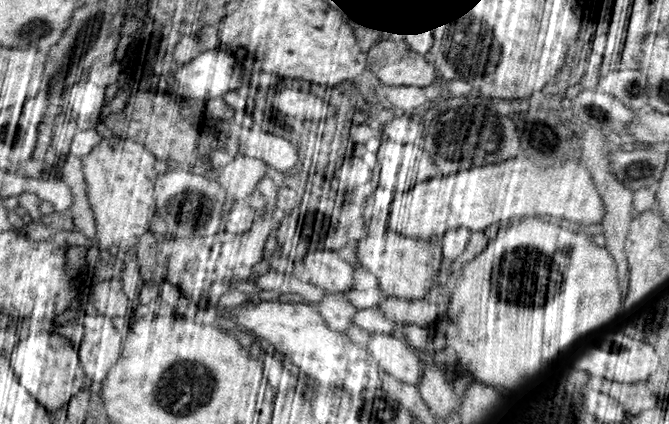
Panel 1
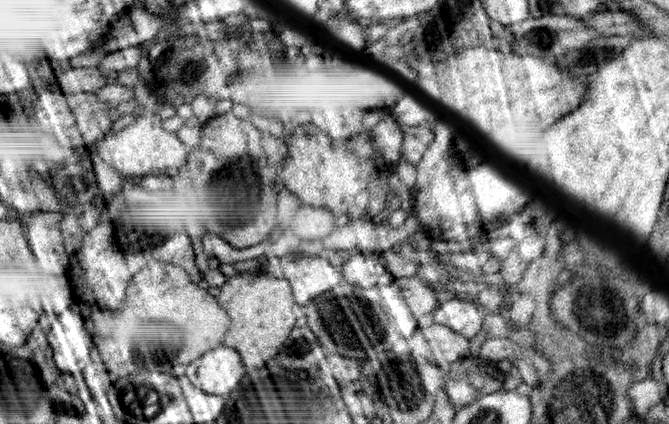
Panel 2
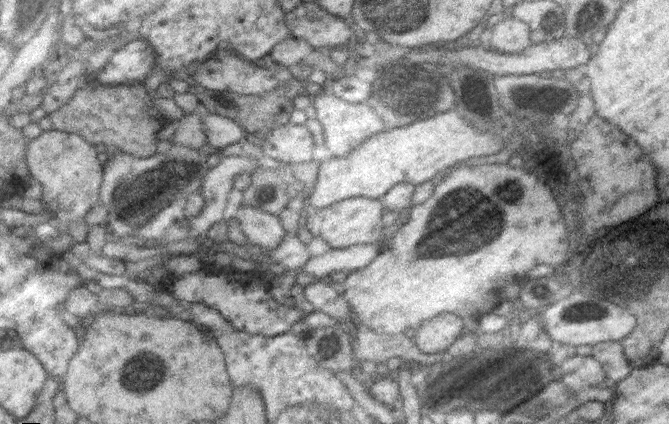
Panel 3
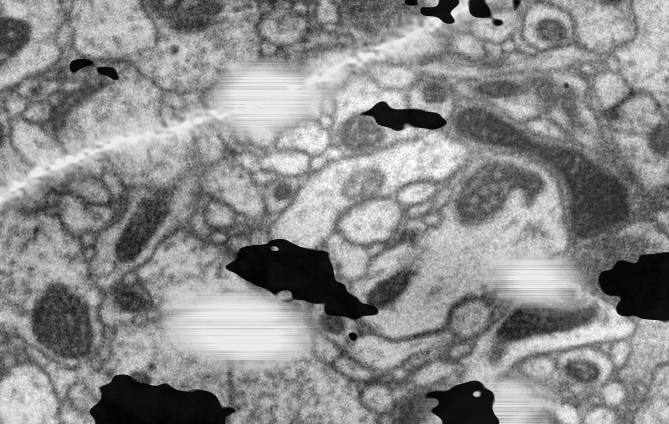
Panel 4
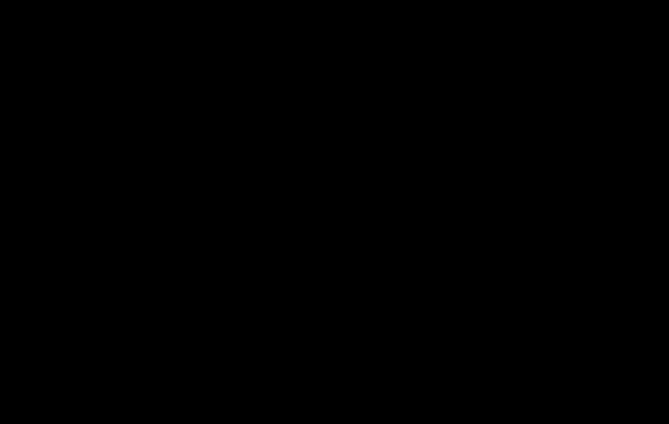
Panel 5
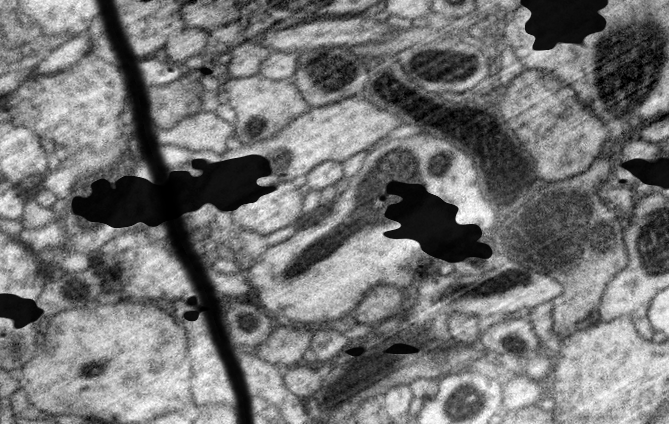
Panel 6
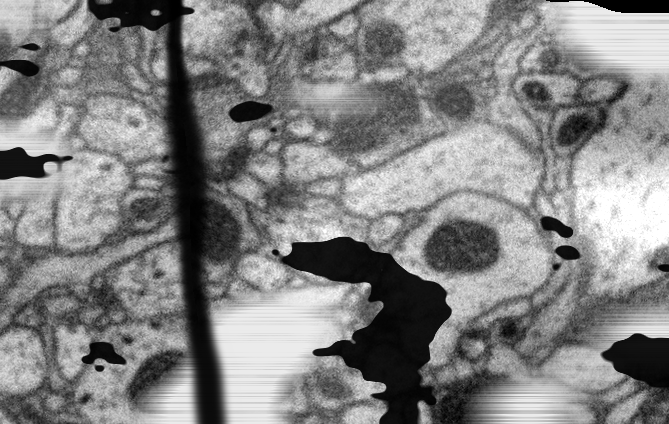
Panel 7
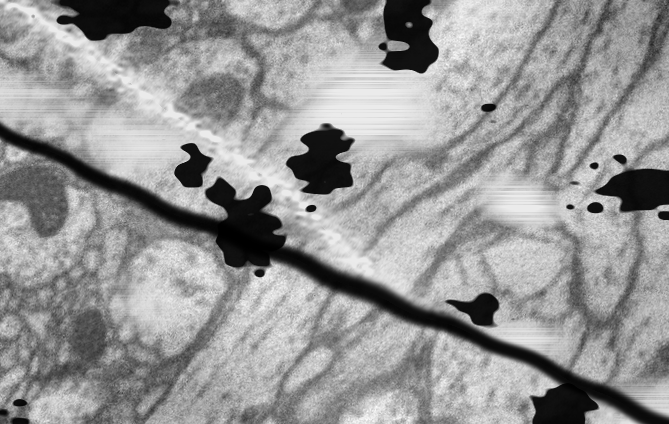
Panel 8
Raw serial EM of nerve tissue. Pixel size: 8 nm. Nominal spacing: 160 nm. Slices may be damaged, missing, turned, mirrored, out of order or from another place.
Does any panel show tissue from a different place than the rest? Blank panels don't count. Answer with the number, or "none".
8

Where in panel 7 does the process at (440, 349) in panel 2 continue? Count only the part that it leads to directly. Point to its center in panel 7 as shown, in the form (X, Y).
(363, 419)

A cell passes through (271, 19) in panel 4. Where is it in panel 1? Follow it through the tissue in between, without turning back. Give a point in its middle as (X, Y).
(395, 65)

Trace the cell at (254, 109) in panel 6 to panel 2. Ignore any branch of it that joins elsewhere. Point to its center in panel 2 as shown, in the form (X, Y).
(337, 114)

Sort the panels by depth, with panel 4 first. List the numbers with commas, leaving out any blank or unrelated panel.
4, 6, 3, 1, 7, 2

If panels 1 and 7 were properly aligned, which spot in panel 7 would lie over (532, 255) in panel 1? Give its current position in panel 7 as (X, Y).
(464, 235)

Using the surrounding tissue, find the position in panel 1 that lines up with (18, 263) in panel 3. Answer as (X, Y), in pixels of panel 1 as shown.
(63, 260)

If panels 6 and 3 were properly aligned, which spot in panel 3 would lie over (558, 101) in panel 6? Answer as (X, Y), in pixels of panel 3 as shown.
(636, 142)

